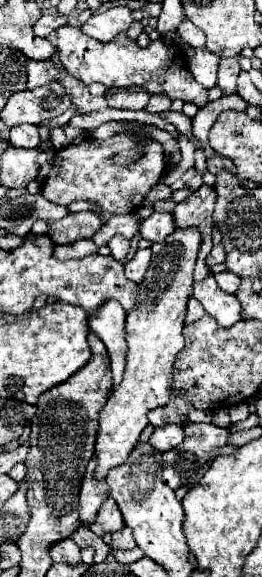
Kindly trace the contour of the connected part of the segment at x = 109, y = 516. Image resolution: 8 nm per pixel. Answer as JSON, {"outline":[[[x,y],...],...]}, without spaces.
{"outline":[[[111,496],[101,504],[95,522],[87,524],[87,528],[91,532],[95,532],[97,536],[103,536],[105,532],[117,532],[117,530],[123,528],[123,518],[121,518],[119,506]]]}

